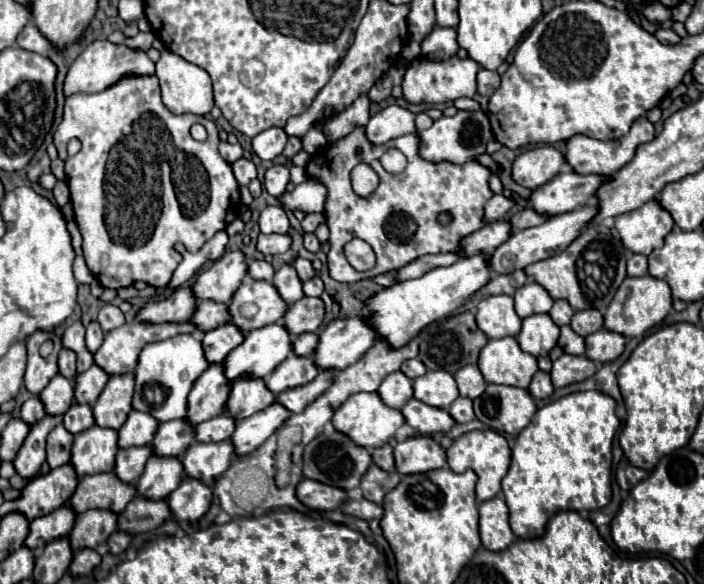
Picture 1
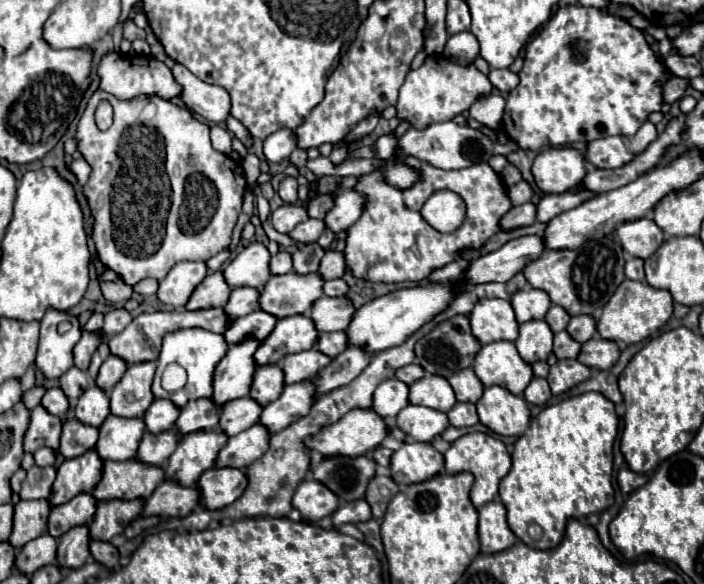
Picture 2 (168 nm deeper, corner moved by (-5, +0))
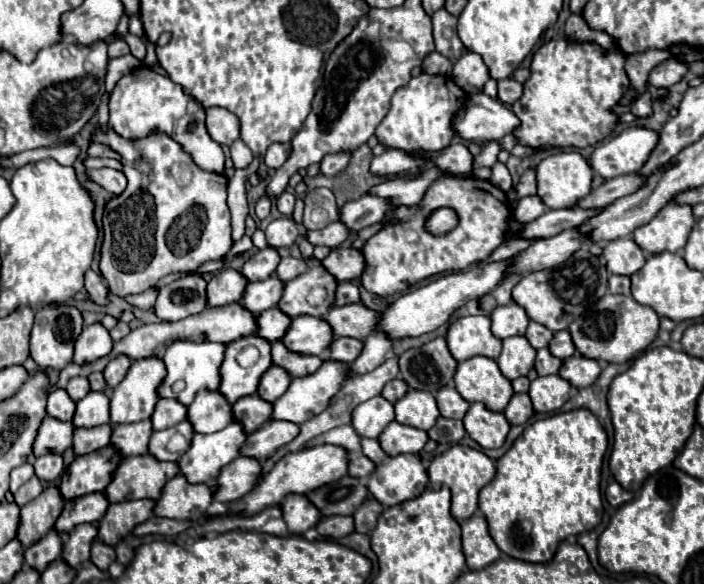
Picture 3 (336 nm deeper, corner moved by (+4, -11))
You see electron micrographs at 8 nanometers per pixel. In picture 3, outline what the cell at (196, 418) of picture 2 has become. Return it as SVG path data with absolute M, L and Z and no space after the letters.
M201 390L189 406L187 418L195 432L219 432L233 422L233 404L219 390Z

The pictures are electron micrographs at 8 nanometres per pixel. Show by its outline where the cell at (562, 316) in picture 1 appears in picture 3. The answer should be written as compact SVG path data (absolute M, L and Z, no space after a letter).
M529 322L529 328L525 332L525 338L529 340L529 344L539 350L539 348L545 348L549 346L549 340L553 338L553 332L549 332L543 324L537 324L537 322Z

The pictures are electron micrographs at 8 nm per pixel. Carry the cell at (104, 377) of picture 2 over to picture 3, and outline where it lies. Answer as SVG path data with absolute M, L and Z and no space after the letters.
M125 354L115 356L115 358L105 366L103 374L105 374L105 380L107 380L109 388L115 388L115 386L125 378L129 366L131 366L131 358L125 356Z

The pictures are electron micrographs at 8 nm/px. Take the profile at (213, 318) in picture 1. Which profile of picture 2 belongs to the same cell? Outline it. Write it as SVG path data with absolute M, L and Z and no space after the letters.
M232 289L228 303L224 305L224 313L230 319L244 317L258 309L258 291L256 289Z

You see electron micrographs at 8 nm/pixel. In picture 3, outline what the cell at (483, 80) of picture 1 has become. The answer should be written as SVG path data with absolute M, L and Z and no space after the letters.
M505 78L499 80L499 100L503 104L515 104L523 94L523 84L513 80L513 78Z

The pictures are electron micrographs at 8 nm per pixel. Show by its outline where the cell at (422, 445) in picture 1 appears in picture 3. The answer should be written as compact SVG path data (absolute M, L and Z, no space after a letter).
M399 454L389 458L385 464L377 464L375 472L369 476L369 484L367 490L369 494L383 506L397 506L405 500L411 500L415 496L419 496L425 488L427 488L427 472L419 460L419 456L415 454Z

